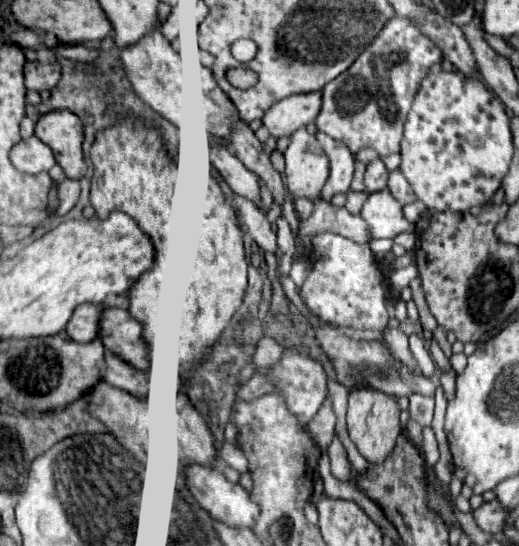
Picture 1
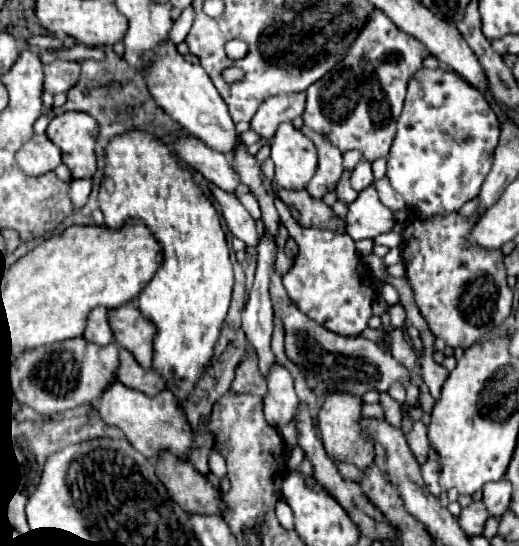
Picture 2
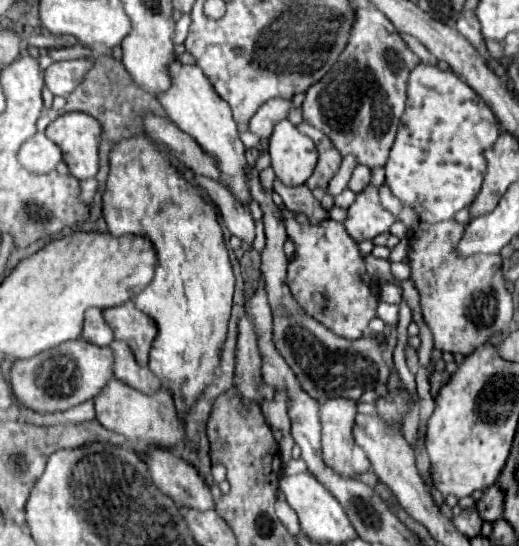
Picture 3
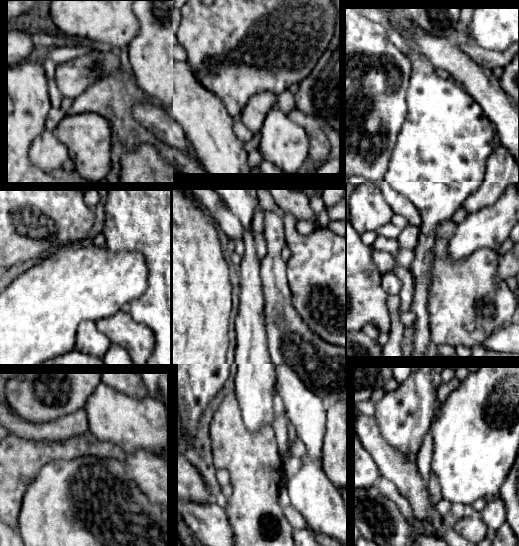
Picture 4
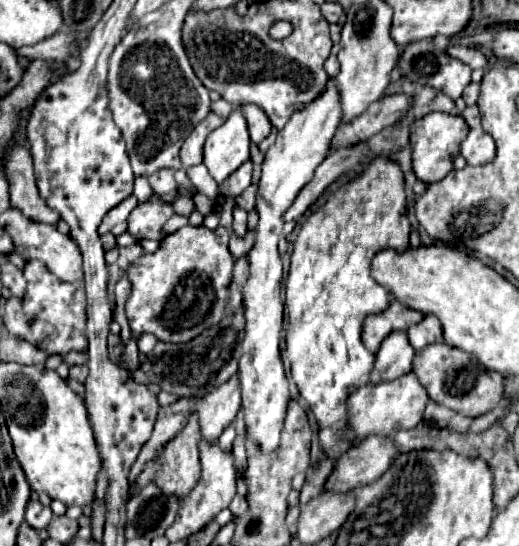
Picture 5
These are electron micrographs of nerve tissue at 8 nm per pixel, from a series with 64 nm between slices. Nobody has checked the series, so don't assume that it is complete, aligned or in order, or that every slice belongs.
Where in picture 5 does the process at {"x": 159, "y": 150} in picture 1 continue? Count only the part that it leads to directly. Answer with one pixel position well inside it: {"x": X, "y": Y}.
{"x": 329, "y": 290}

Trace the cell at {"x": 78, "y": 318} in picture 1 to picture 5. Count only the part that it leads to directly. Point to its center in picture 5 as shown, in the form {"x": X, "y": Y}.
{"x": 429, "y": 331}

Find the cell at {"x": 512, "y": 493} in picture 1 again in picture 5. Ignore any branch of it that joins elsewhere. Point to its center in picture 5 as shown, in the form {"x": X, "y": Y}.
{"x": 36, "y": 516}

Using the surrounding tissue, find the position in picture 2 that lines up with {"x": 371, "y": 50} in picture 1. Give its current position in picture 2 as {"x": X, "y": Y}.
{"x": 360, "y": 49}

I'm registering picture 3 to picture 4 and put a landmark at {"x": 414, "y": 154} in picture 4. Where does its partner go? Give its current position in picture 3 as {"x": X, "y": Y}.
{"x": 415, "y": 145}

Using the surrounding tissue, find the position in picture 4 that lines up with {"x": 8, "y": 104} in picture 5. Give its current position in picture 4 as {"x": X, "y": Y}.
{"x": 509, "y": 113}

